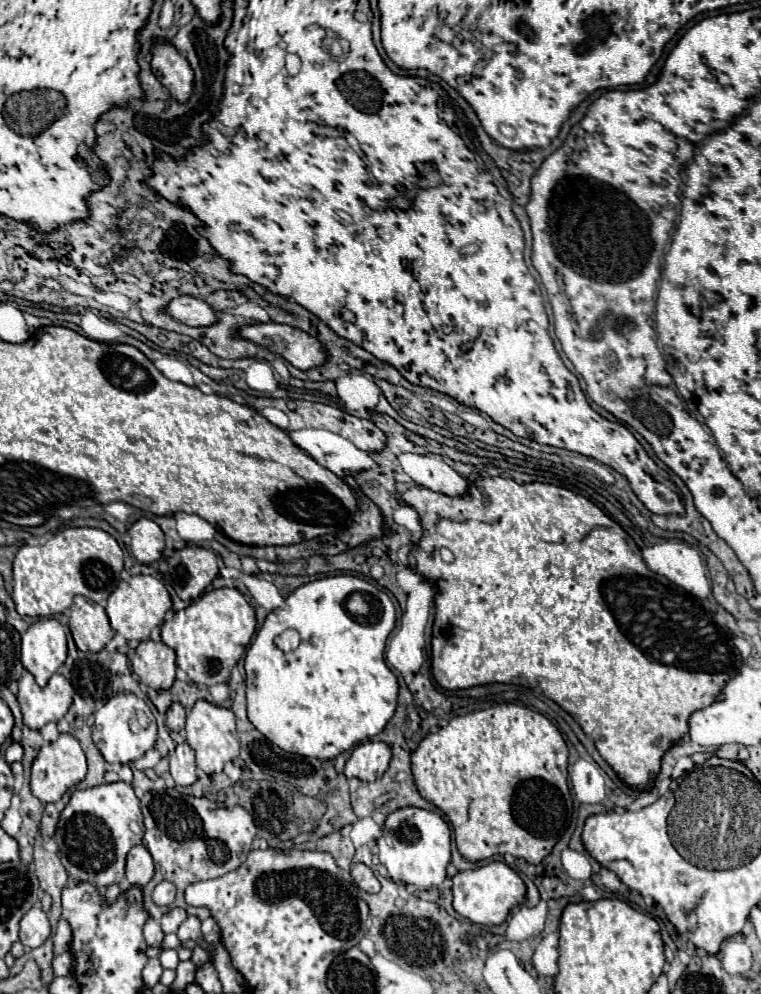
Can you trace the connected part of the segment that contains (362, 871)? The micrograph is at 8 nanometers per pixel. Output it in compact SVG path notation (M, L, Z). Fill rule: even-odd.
M353 864L351 876L353 876L355 884L357 884L361 890L369 892L369 894L377 894L377 892L381 890L381 884L379 884L377 876L375 876L373 870L371 870L369 866L365 866L365 864Z

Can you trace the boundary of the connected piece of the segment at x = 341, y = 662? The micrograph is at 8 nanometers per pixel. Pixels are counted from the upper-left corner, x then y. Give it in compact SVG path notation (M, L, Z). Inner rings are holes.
M329 576L291 592L285 598L285 606L267 616L245 656L247 712L251 724L273 744L279 744L279 748L321 760L335 758L379 734L397 708L397 678L383 658L385 642L395 622L397 614L391 598L357 576ZM289 628L299 632L301 644L293 652L281 652L273 640Z

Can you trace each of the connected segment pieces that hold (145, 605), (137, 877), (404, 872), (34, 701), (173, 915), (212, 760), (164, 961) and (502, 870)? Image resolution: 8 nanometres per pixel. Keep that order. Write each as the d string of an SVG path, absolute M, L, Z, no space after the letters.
M131 576L121 580L117 590L107 600L107 616L111 620L111 628L127 640L147 640L155 626L163 624L165 612L171 608L171 596L161 580L153 576Z
M135 846L127 856L127 882L131 886L145 886L153 878L153 858L145 846Z
M401 808L387 816L377 848L379 860L387 868L391 880L415 886L417 890L429 890L441 886L445 880L445 868L451 860L451 830L435 812L423 808Z
M29 672L19 680L17 700L21 704L23 722L31 730L41 730L47 722L59 722L71 706L73 686L61 674L53 674L45 688L39 688Z
M173 908L169 910L163 918L161 918L161 928L165 934L169 932L177 932L177 928L183 924L183 920L187 918L187 912L183 908Z
M207 700L195 702L187 714L187 742L197 754L197 768L207 774L221 772L225 762L231 762L239 756L239 740L235 732L235 714L227 708L215 706Z
M163 950L163 954L159 956L159 960L161 960L161 966L169 968L169 970L175 970L177 964L179 964L179 958L177 958L175 950Z
M491 862L487 866L457 872L453 878L453 908L463 918L475 924L503 924L517 904L525 900L525 882L503 862Z

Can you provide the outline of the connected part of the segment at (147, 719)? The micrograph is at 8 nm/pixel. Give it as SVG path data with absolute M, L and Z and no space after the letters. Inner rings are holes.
M117 694L101 710L95 712L95 724L92 726L92 739L103 758L113 764L129 764L141 758L147 750L155 746L157 724L149 706L135 694Z

